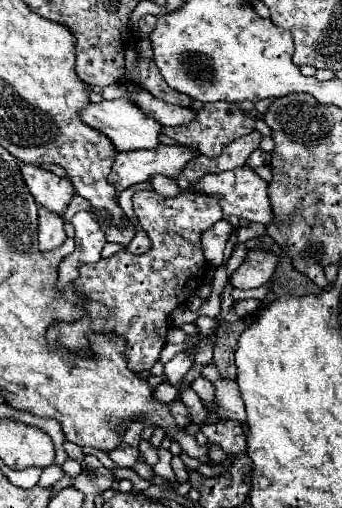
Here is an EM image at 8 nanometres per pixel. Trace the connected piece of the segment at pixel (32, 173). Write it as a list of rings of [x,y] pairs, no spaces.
[[[21,163],[19,169],[29,187],[29,193],[41,207],[45,207],[53,213],[65,211],[65,207],[69,205],[69,201],[73,197],[69,179],[57,177],[55,173],[43,169],[43,167],[27,165],[27,163]]]

